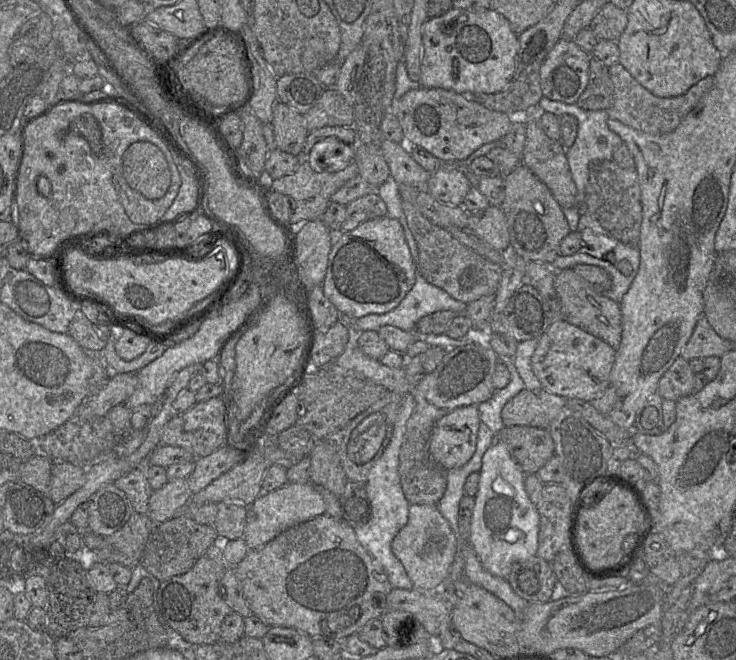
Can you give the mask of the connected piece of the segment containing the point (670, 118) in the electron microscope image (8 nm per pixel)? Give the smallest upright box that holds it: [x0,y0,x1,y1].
[607,62,714,135]

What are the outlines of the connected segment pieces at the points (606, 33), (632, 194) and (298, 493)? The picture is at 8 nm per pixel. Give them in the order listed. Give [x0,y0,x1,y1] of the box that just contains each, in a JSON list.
[[590,1,628,40],[579,159,642,247],[243,482,326,551]]

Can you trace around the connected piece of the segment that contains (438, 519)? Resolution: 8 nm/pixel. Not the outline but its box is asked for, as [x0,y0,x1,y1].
[391,504,460,592]

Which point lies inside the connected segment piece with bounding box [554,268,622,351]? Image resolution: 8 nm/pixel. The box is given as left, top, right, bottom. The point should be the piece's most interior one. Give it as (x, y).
(582, 306)

